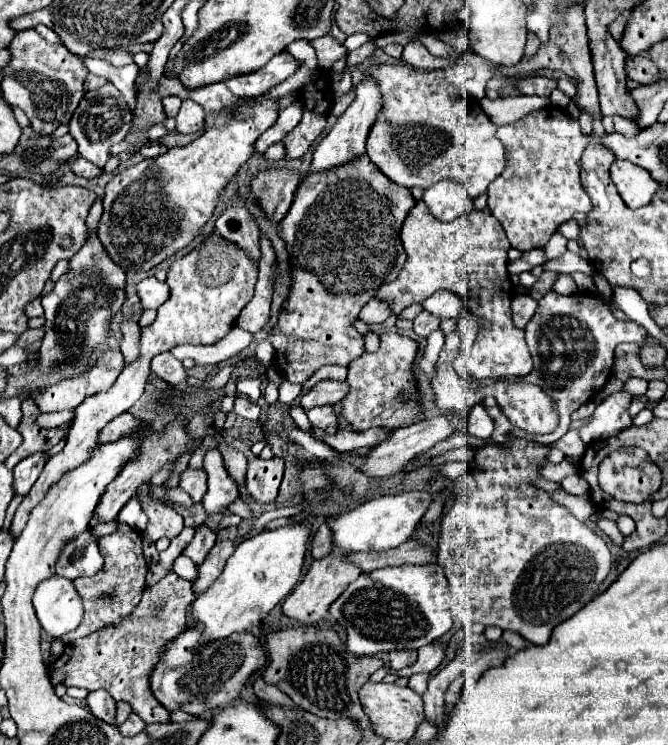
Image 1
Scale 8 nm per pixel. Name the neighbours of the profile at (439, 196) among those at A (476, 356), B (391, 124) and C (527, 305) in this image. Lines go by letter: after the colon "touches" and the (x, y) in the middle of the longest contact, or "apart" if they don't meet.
A: touches (437, 218)
B: touches (453, 180)
C: apart

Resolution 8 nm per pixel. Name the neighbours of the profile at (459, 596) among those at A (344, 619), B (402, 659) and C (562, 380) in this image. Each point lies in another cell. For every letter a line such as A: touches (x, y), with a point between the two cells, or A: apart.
A: touches (440, 566)
B: apart
C: touches (521, 438)

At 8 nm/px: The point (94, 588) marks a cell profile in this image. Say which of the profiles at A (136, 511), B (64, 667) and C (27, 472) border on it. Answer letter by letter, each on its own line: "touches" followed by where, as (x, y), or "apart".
A: touches (131, 526)
B: touches (111, 624)
C: apart

